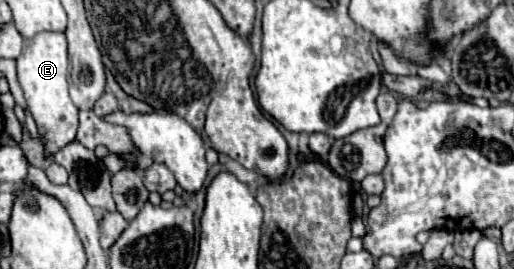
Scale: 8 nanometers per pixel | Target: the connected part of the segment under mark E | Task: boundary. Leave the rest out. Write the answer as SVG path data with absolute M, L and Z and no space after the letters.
M40 32L34 38L24 40L22 54L18 56L18 82L26 98L26 106L36 120L38 132L46 138L46 154L54 154L62 146L74 140L78 128L78 108L74 106L68 94L68 50L66 50L66 36L60 32Z

